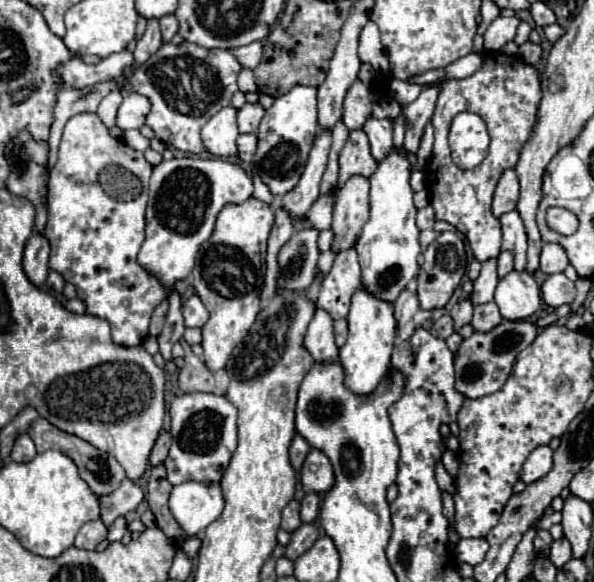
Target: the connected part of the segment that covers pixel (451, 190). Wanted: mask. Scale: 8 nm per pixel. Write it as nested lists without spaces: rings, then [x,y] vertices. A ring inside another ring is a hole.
[[[488,54],[484,58],[484,66],[472,74],[470,78],[464,80],[446,80],[440,86],[440,94],[438,94],[438,102],[436,102],[436,112],[432,116],[432,124],[434,124],[434,152],[432,152],[432,160],[428,164],[428,194],[430,194],[430,204],[436,210],[436,220],[444,220],[450,222],[452,226],[456,226],[470,242],[470,248],[476,256],[476,260],[486,262],[488,258],[498,258],[500,254],[500,222],[498,218],[490,212],[490,204],[492,204],[492,194],[496,188],[496,182],[500,178],[500,174],[506,168],[514,168],[520,152],[526,144],[526,140],[532,136],[532,126],[536,122],[536,112],[538,112],[538,104],[542,98],[542,90],[540,90],[540,80],[538,80],[538,72],[534,66],[524,64],[520,58],[514,56],[506,56],[506,54]],[[462,112],[474,112],[478,114],[486,126],[488,126],[488,134],[490,134],[490,152],[484,158],[484,162],[472,170],[460,170],[448,152],[448,126],[452,122],[452,118]]]

